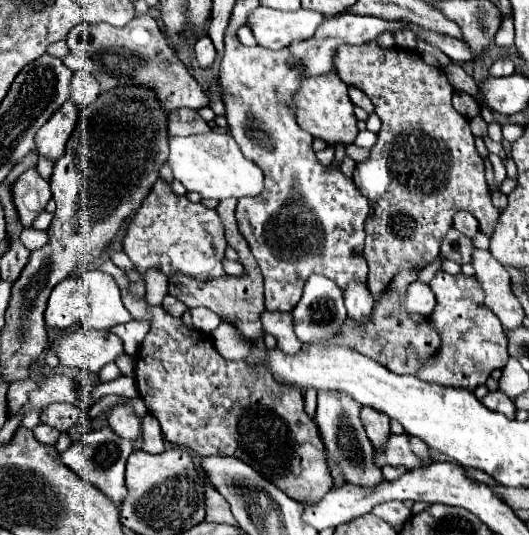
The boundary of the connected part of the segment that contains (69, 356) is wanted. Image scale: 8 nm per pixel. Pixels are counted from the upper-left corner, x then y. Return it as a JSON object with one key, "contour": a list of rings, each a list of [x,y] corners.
{"contour":[[[82,327],[78,333],[58,339],[56,353],[60,363],[66,367],[100,371],[106,363],[112,363],[124,355],[124,345],[112,331]]]}

